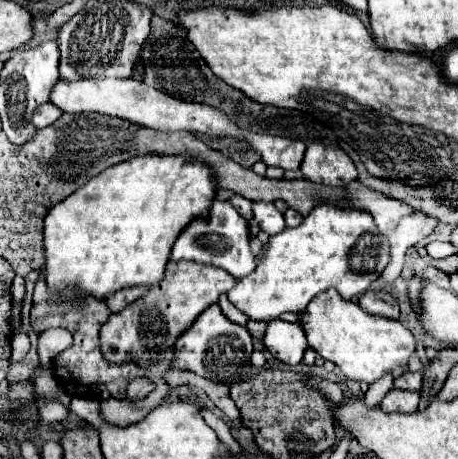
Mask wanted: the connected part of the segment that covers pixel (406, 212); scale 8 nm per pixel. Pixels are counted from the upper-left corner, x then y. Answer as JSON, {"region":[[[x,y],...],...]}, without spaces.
{"region":[[[350,181],[346,187],[344,187],[344,197],[348,203],[352,203],[356,209],[362,209],[362,211],[368,211],[372,217],[374,217],[374,223],[376,227],[380,229],[382,235],[388,237],[390,241],[390,251],[392,251],[392,259],[390,259],[390,265],[386,267],[386,271],[382,273],[382,277],[370,287],[370,289],[384,289],[388,283],[394,283],[396,277],[400,275],[402,271],[402,263],[404,263],[404,253],[408,247],[416,245],[418,241],[424,241],[438,225],[438,219],[426,215],[424,211],[418,211],[398,199],[392,199],[384,193],[378,193],[374,189],[368,189],[364,187],[360,181]]]}

